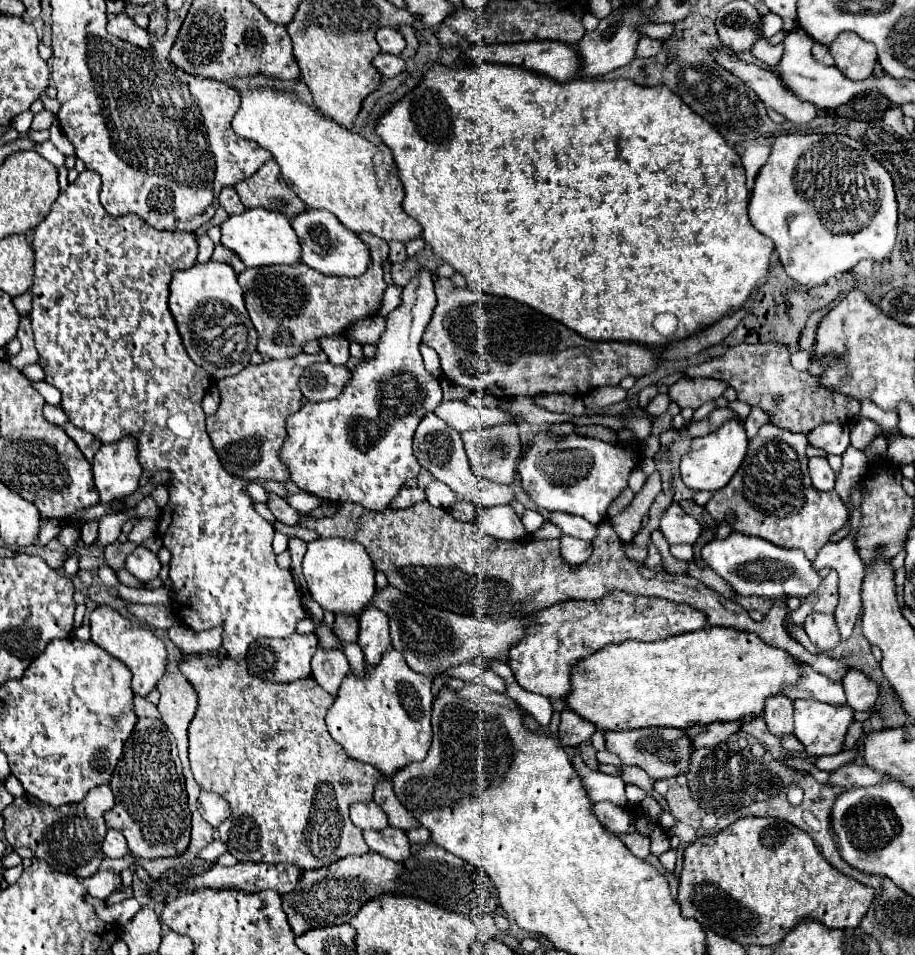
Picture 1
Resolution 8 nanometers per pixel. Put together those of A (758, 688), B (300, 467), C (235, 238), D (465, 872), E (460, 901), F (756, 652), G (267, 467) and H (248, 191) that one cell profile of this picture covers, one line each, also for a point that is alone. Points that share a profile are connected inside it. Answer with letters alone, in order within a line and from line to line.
A F
B
C
D E
G
H

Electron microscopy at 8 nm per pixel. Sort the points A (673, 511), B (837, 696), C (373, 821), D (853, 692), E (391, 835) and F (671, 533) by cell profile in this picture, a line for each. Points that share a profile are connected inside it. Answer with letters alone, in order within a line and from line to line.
A F
B
C
D
E

